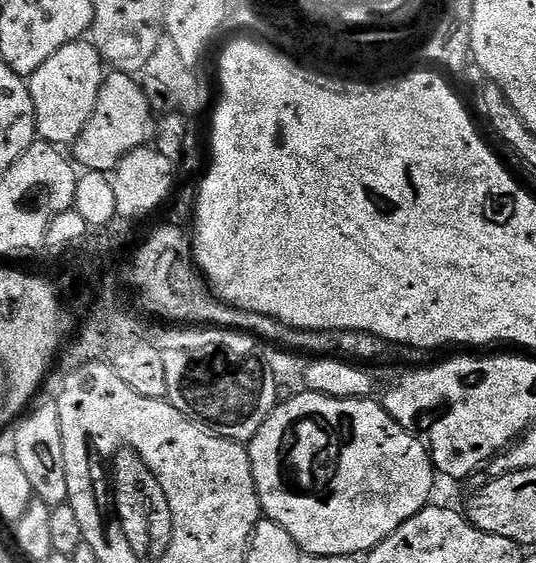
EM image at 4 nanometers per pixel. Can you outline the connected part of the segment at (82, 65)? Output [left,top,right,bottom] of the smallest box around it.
[28,42,106,144]

